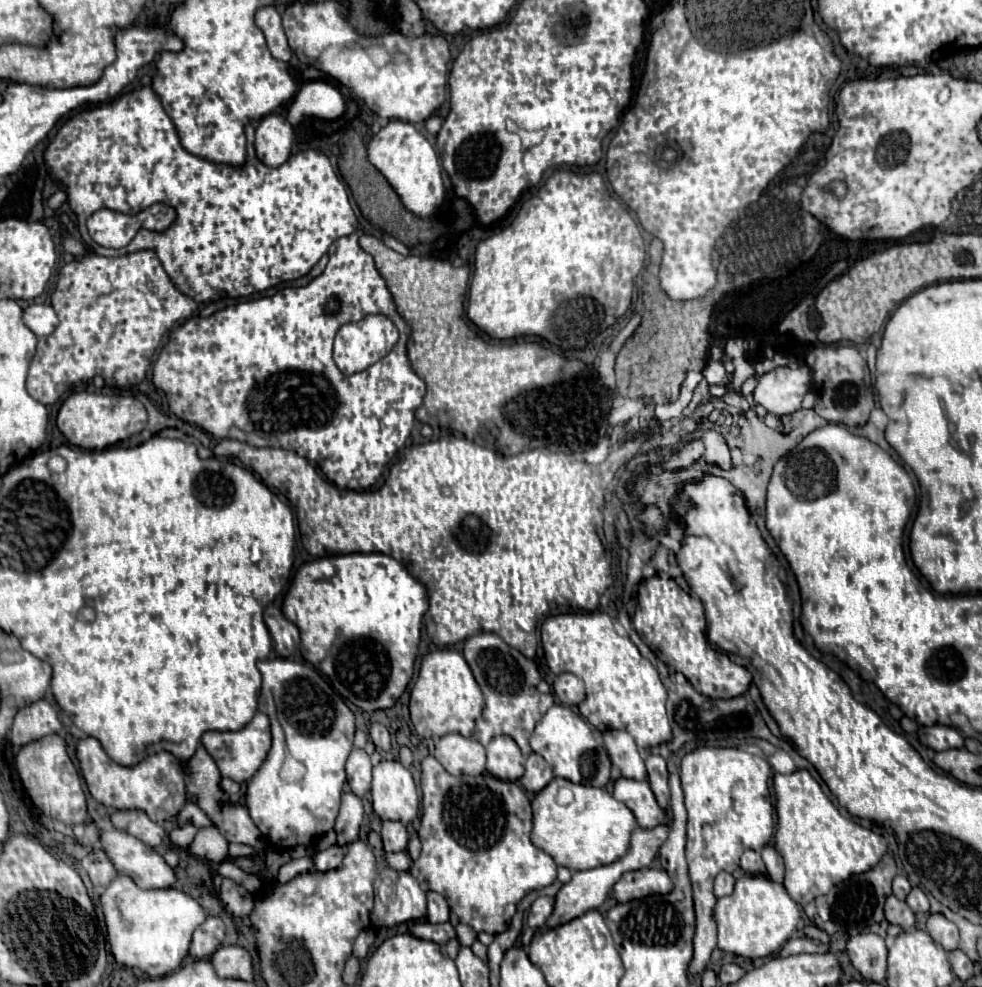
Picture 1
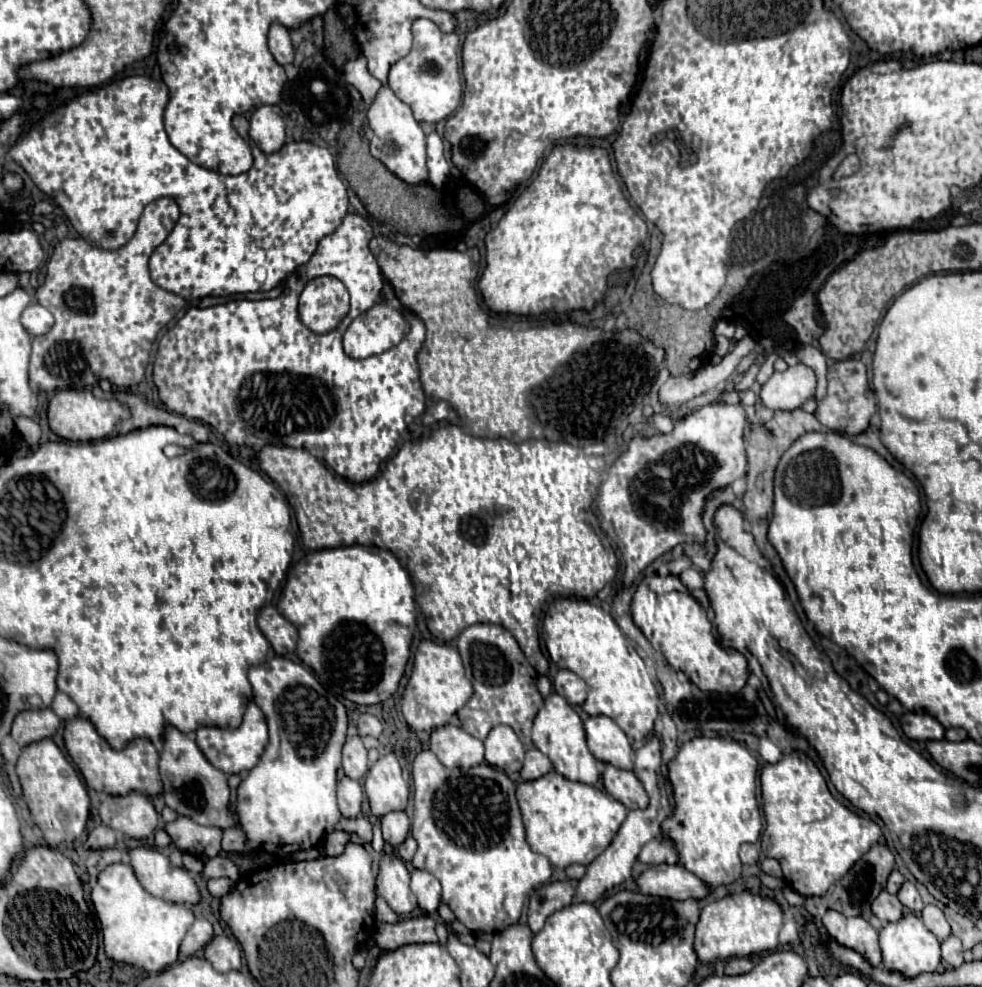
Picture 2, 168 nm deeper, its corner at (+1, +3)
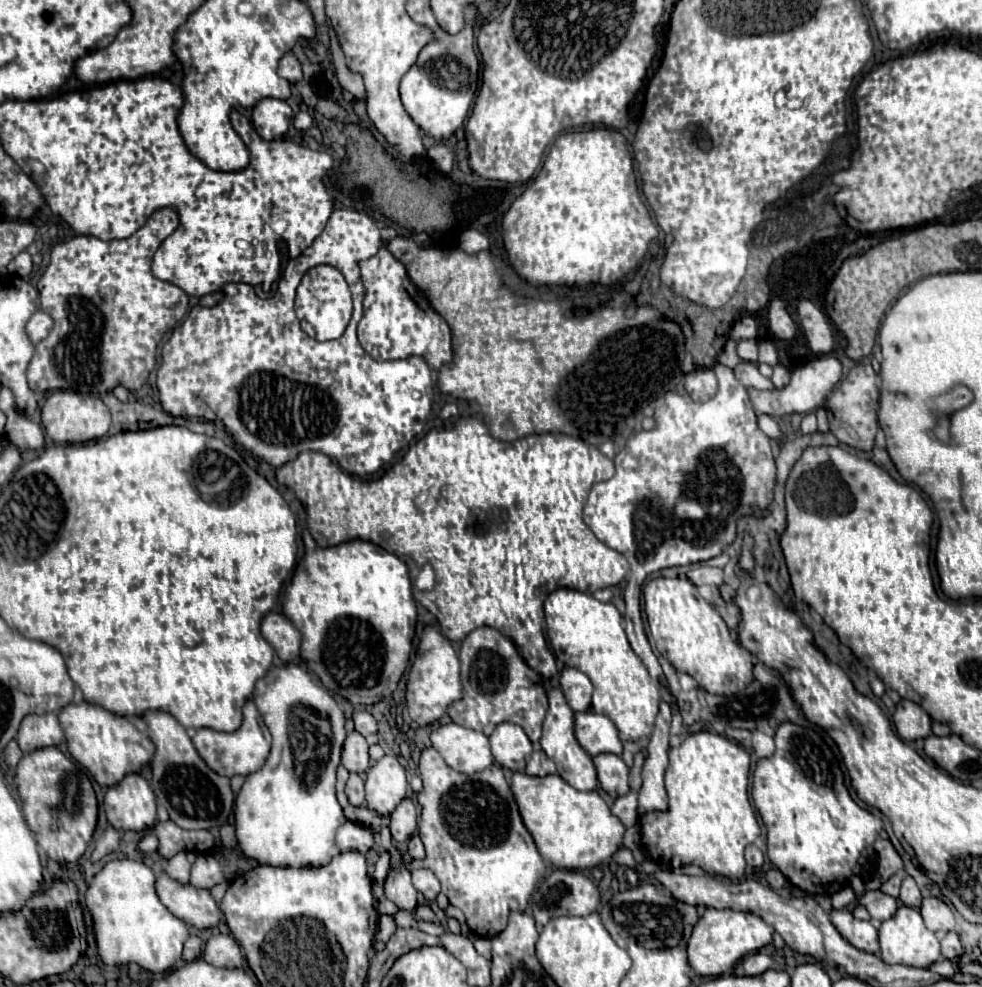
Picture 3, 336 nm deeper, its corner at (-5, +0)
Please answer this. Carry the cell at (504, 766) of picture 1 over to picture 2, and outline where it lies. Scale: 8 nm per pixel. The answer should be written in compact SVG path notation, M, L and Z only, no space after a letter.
M495 726L485 738L485 760L505 774L517 774L523 756L523 744L511 726Z

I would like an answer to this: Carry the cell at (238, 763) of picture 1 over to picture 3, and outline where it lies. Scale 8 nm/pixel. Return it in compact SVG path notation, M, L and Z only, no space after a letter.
M251 699L243 705L243 725L237 731L219 733L219 731L213 731L213 729L199 729L197 735L193 737L195 749L199 751L203 761L215 773L225 775L225 777L233 777L235 773L245 777L245 775L255 773L257 769L261 769L267 755L269 755L271 741L270 733L262 722L261 713L257 711L257 707L255 707L255 703Z

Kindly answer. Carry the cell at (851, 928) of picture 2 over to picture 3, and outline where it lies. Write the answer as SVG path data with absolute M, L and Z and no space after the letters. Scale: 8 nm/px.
M831 909L831 923L857 949L879 955L879 935L869 921L855 919L849 909Z

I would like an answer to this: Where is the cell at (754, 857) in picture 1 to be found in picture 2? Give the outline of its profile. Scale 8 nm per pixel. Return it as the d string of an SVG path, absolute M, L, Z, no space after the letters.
M743 844L741 846L741 862L743 864L757 864L759 860L759 850L755 848L755 844Z

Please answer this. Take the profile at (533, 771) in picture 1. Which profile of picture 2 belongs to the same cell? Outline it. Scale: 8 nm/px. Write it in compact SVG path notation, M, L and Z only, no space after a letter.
M531 748L525 752L525 760L523 760L523 768L521 768L523 780L537 780L551 770L553 770L551 760L545 754L541 754L537 748Z

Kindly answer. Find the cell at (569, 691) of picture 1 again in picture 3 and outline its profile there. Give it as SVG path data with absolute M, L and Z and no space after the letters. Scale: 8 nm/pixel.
M565 669L561 673L561 691L573 711L589 711L591 707L591 681L585 673L577 669Z

